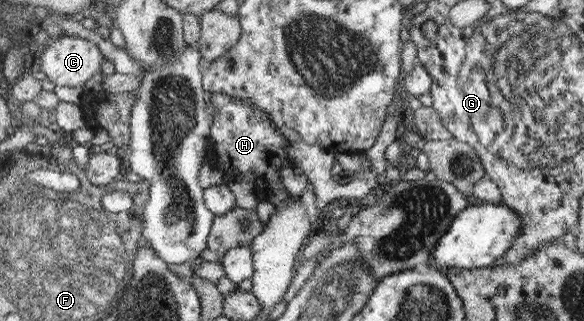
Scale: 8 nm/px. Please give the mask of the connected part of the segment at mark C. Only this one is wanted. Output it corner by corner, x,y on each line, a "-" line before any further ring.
63,35
42,55
41,70
57,86
79,87
101,73
103,50
89,39

